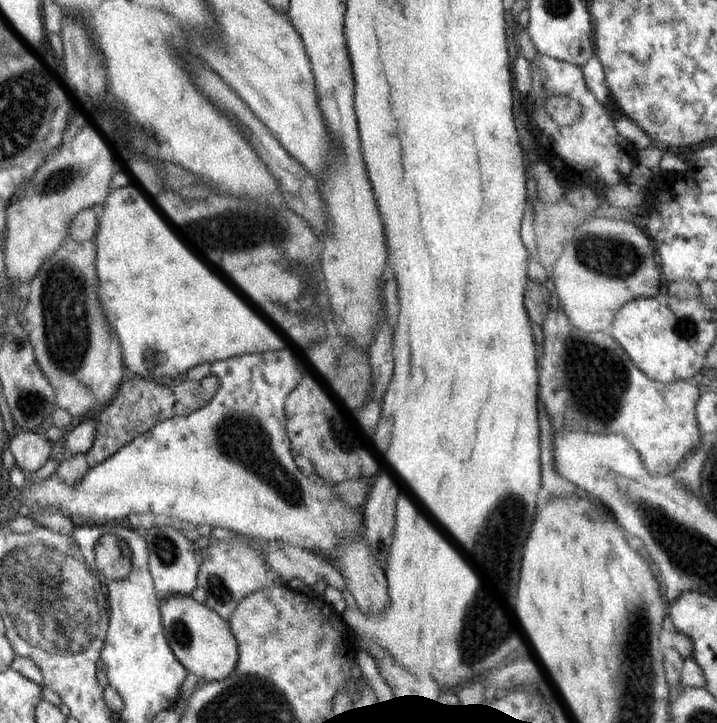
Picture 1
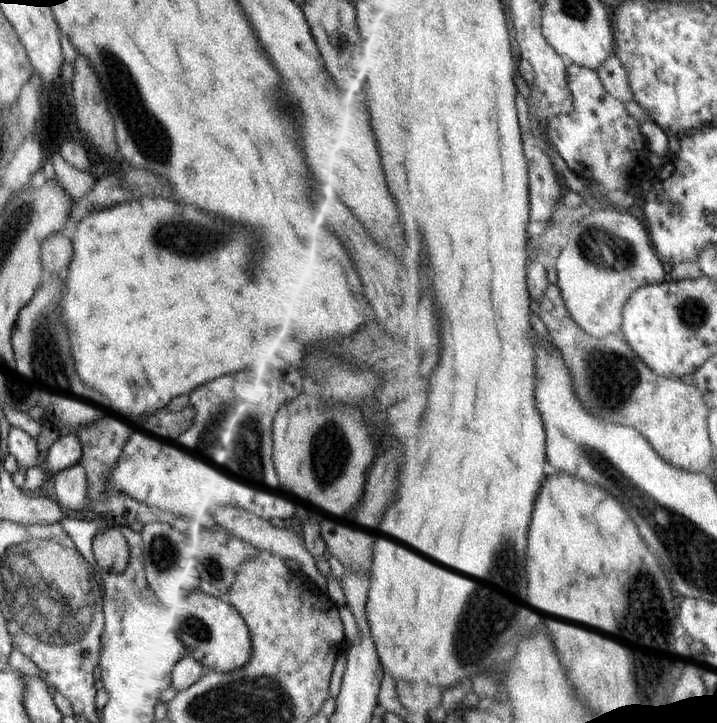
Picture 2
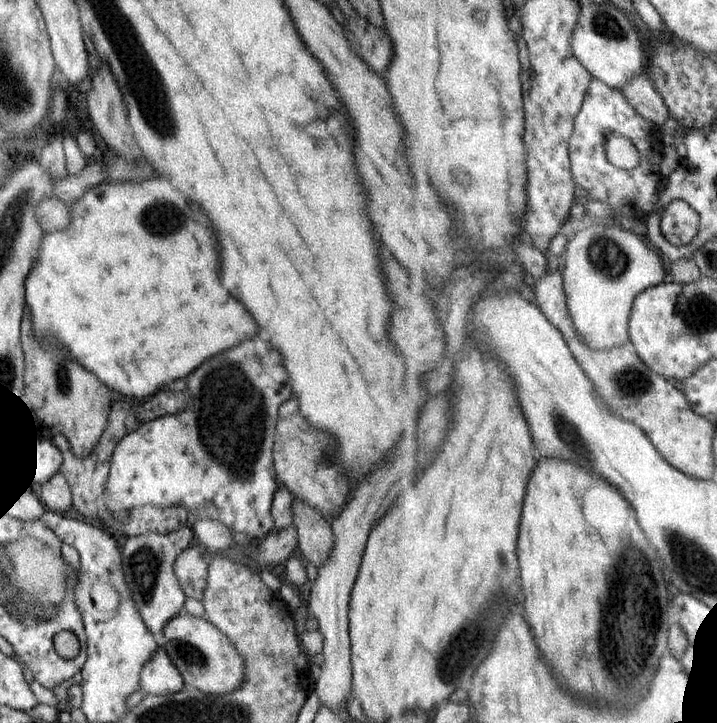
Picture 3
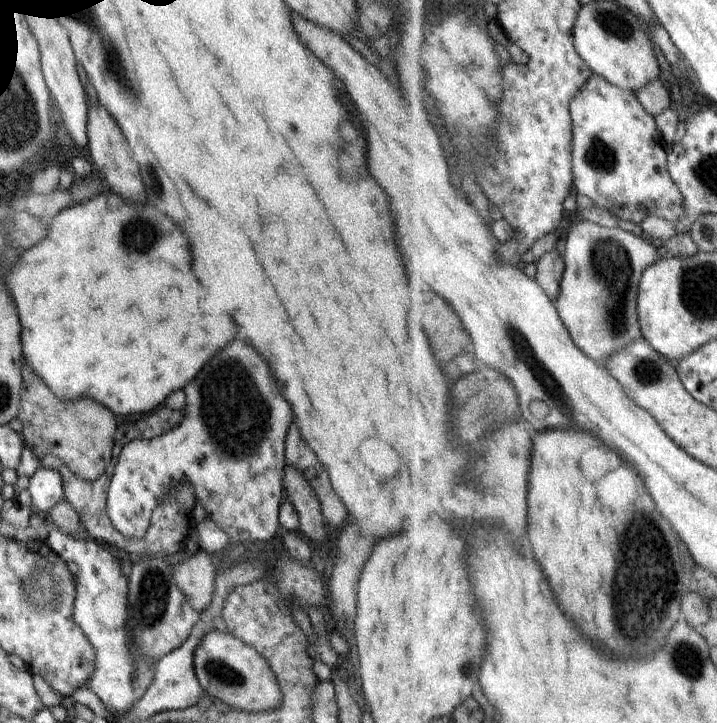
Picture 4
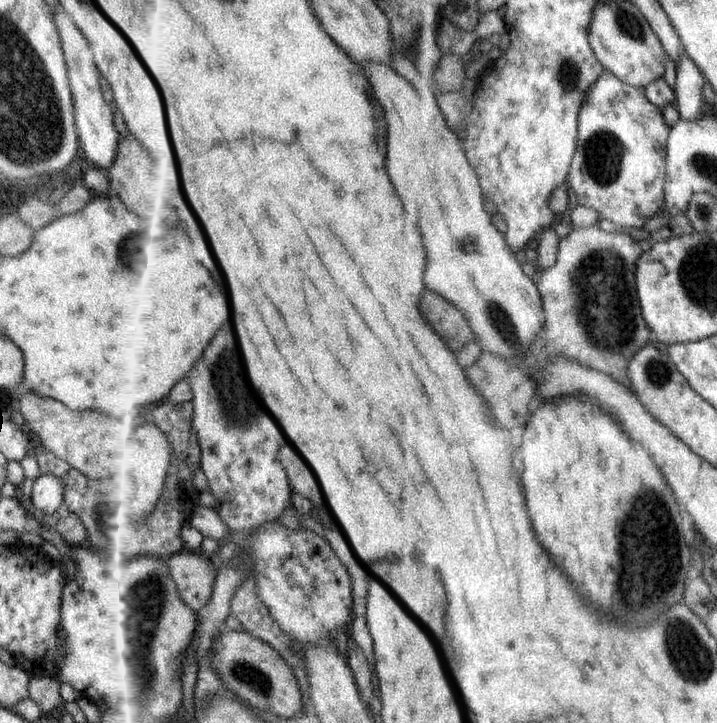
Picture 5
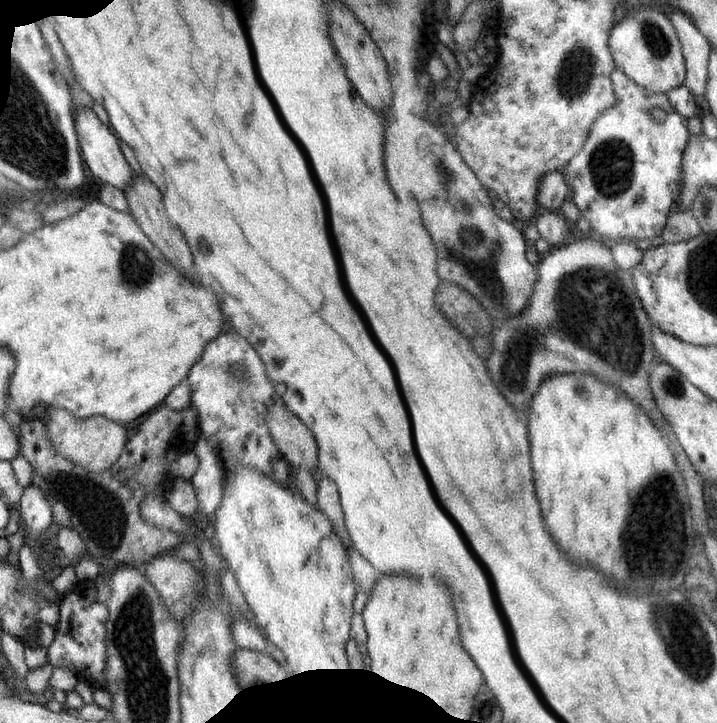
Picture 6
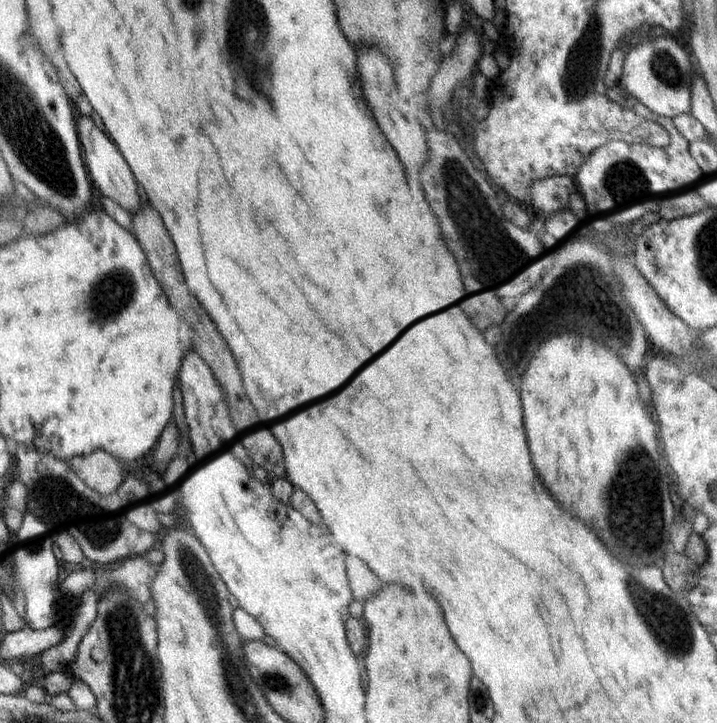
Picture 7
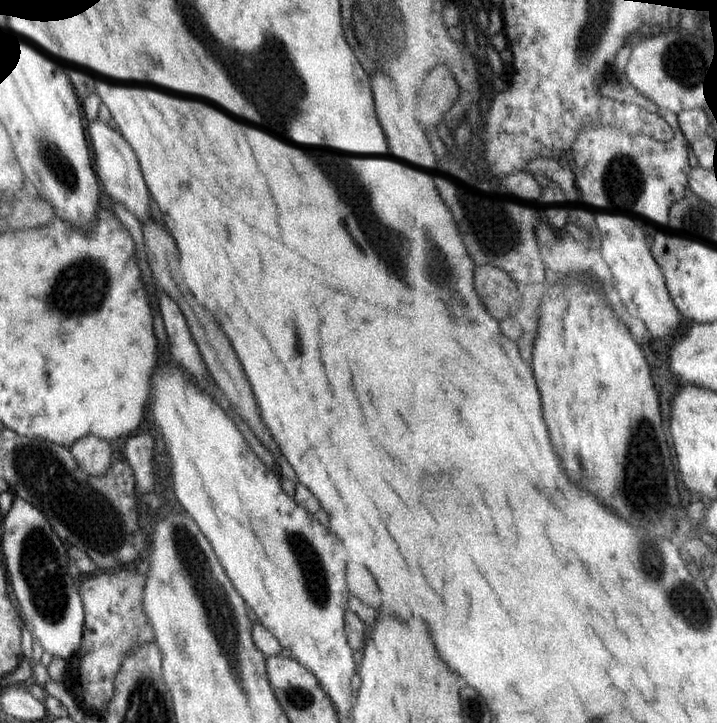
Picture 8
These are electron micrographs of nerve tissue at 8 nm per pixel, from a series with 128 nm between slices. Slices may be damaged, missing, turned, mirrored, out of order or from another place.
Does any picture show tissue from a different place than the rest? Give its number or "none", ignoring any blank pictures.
none

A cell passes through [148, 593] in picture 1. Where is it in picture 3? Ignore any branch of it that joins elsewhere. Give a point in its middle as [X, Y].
[118, 648]

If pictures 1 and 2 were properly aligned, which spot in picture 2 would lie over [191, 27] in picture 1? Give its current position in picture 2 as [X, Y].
[196, 28]

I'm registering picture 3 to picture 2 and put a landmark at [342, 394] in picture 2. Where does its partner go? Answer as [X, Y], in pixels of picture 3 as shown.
[341, 387]

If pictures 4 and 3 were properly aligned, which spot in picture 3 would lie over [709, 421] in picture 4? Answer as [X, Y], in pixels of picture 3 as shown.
[704, 436]

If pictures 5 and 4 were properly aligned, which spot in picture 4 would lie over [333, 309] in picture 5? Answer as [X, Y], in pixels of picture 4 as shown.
[347, 311]

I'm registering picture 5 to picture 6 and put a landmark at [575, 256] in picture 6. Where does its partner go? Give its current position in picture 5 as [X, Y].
[573, 253]

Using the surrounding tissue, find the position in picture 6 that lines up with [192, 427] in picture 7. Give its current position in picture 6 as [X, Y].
[198, 391]

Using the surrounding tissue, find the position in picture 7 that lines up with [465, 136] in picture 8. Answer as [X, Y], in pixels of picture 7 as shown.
[468, 140]

